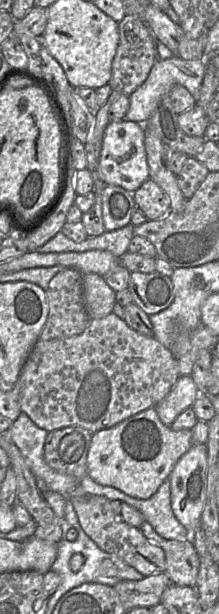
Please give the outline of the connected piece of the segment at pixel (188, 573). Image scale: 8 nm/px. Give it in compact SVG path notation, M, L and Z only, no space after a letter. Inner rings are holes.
M144 521L140 527L143 535L160 547L165 553L166 569L171 584L195 588L199 571L199 558L191 538L186 541L167 540L156 533L153 527Z

